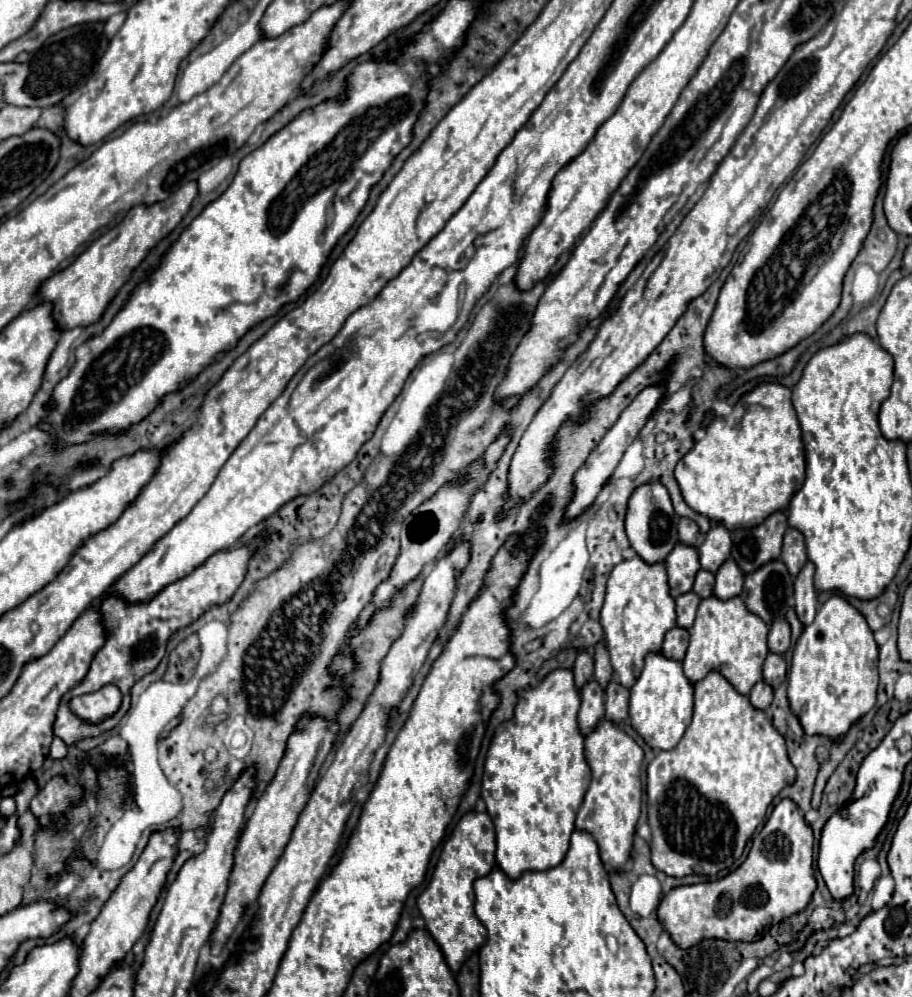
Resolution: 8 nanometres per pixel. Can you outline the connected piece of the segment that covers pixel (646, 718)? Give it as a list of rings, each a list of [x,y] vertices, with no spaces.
[[[651,652],[645,658],[645,668],[631,688],[629,718],[635,732],[653,750],[671,750],[683,738],[693,716],[693,684],[685,678],[679,662],[663,658],[659,652]]]

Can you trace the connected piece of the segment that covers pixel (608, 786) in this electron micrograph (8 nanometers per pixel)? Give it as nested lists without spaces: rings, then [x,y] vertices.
[[[601,720],[599,726],[585,736],[585,758],[591,768],[591,786],[577,814],[577,830],[583,830],[599,844],[599,856],[609,870],[623,872],[631,856],[635,824],[641,814],[641,762],[643,750],[615,724]]]

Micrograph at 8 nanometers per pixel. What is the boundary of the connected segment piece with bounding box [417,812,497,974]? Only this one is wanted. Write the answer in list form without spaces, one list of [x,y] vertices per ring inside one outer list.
[[[469,812],[459,820],[451,838],[445,842],[433,878],[425,892],[417,898],[427,932],[439,944],[453,974],[457,974],[461,964],[487,942],[487,930],[473,912],[473,882],[487,876],[495,866],[495,826],[485,812]]]

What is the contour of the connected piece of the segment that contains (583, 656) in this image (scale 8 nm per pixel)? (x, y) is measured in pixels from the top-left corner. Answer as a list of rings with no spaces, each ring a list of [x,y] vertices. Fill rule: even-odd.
[[[581,650],[573,664],[573,678],[577,690],[581,690],[589,680],[593,680],[593,654],[589,650]]]

